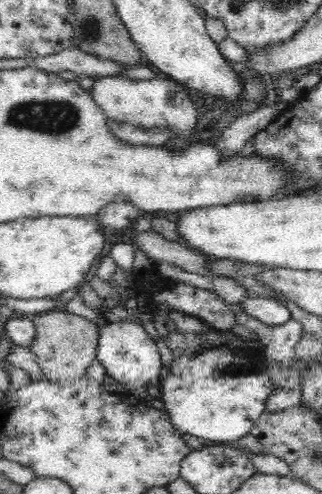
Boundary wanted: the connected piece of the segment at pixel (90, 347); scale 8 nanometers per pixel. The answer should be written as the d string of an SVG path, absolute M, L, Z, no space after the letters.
M47 312L35 316L34 342L28 347L36 355L43 377L56 382L74 381L86 377L86 370L98 356L99 326L68 312Z

